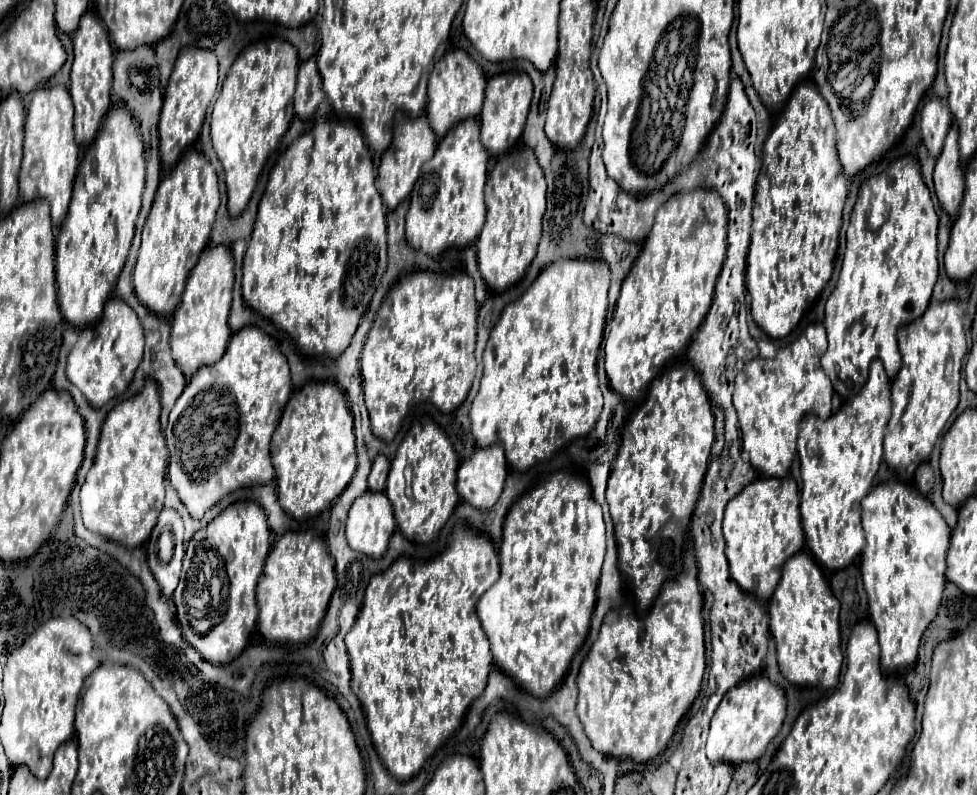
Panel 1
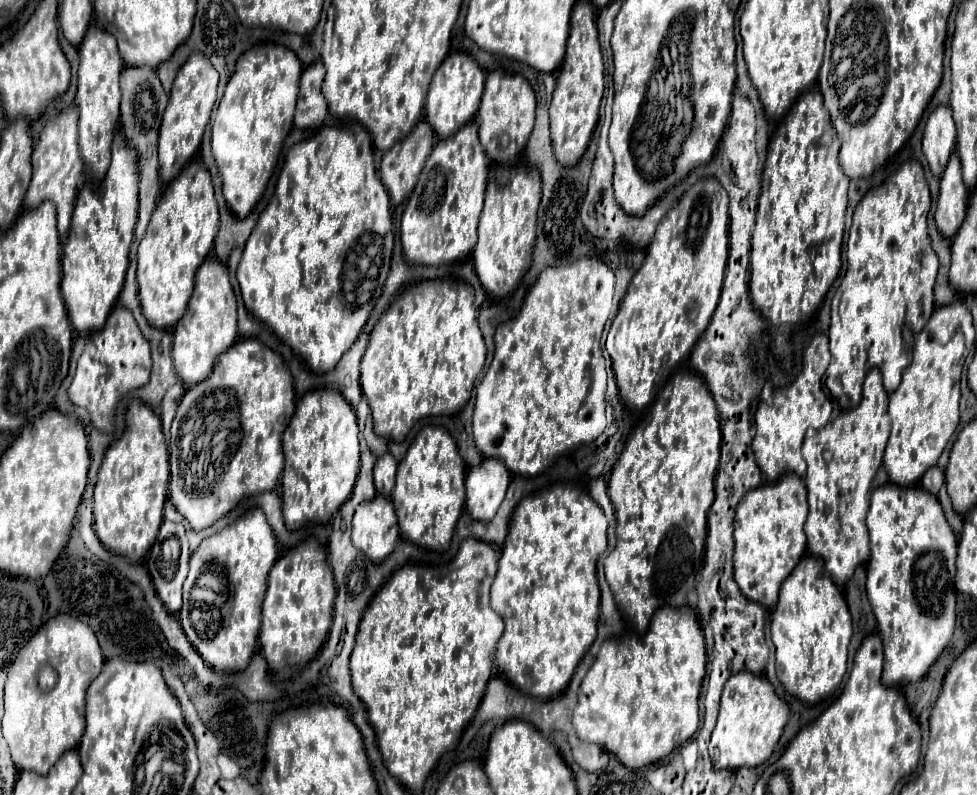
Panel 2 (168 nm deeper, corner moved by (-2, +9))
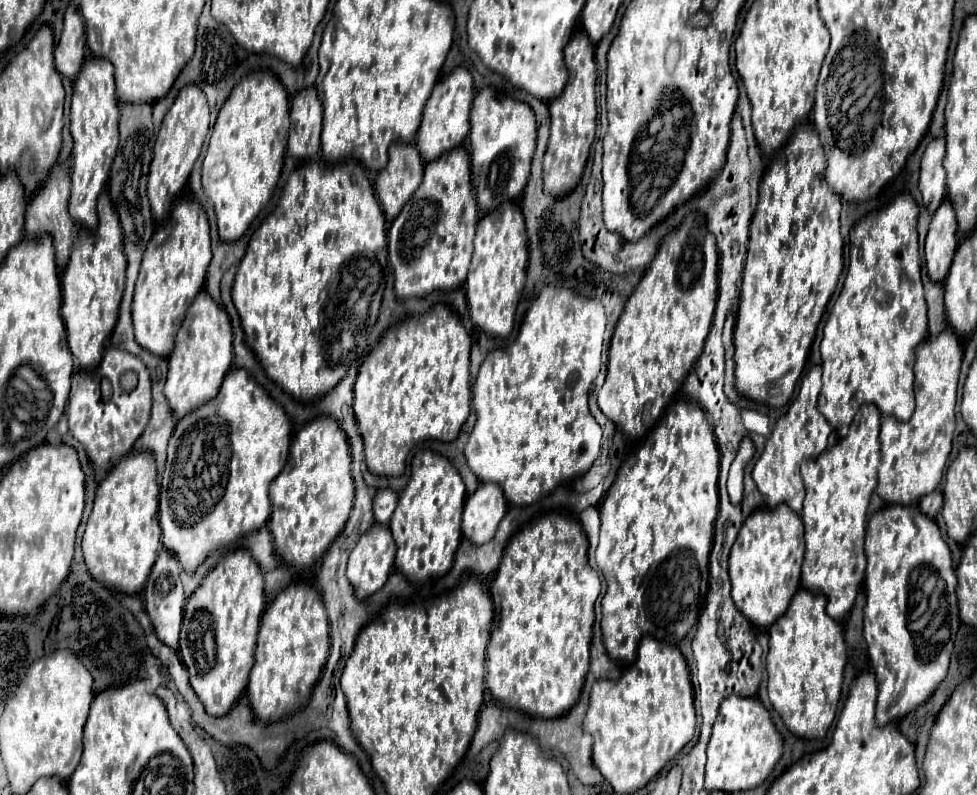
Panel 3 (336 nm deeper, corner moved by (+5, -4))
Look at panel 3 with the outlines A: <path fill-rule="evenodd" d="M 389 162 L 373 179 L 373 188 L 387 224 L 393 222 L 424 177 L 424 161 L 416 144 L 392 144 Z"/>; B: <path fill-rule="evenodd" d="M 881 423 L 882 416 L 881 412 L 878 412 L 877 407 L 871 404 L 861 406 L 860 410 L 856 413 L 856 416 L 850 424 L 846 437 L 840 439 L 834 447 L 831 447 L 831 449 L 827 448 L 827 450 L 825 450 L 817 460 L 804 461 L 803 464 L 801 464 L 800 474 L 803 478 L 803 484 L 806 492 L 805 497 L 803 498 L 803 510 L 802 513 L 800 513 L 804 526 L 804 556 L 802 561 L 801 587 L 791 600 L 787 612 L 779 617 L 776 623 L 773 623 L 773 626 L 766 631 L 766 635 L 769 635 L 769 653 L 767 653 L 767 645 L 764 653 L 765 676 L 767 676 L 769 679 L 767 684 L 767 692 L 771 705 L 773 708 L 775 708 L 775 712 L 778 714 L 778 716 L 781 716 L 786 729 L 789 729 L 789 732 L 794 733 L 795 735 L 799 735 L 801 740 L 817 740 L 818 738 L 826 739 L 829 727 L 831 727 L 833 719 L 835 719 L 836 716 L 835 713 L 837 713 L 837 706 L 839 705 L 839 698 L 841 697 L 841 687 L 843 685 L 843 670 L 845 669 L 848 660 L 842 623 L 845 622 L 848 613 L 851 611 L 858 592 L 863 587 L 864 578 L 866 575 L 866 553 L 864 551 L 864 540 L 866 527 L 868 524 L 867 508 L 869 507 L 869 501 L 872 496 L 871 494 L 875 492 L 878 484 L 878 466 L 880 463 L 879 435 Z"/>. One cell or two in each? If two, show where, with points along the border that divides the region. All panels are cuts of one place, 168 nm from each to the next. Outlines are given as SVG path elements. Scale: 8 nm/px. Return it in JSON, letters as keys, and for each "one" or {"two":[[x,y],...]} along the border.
{"A":"one","B":{"two":[[801,586],[813,592],[820,592],[826,598],[825,611],[841,624]]}}

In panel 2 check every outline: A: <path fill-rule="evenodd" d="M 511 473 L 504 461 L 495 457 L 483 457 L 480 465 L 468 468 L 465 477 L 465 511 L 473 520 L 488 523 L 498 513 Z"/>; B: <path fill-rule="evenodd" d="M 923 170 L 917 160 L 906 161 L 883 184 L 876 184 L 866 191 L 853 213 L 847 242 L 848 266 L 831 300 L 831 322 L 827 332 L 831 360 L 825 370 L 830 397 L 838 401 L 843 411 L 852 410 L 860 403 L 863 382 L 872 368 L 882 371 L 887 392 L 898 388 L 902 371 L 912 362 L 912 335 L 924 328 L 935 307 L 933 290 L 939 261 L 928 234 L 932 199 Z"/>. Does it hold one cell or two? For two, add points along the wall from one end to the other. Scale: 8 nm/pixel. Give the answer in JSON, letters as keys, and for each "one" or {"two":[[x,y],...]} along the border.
{"A":"one","B":"one"}

